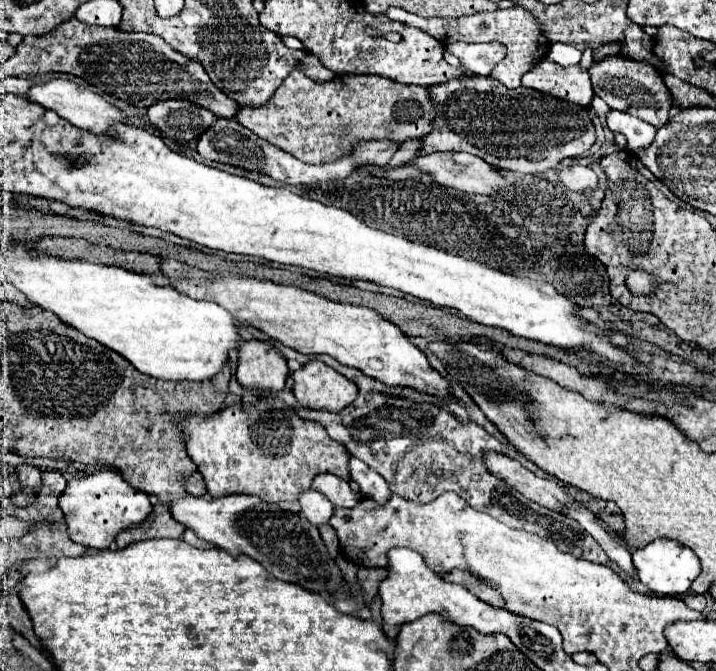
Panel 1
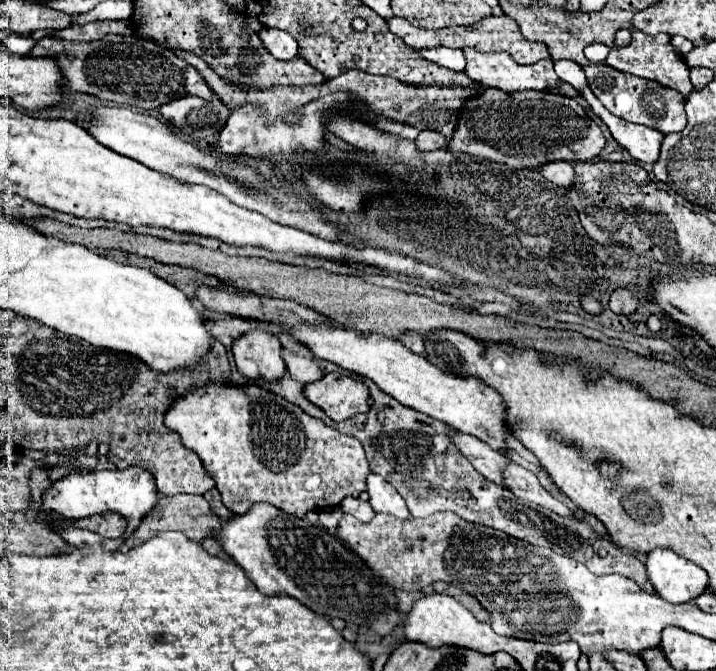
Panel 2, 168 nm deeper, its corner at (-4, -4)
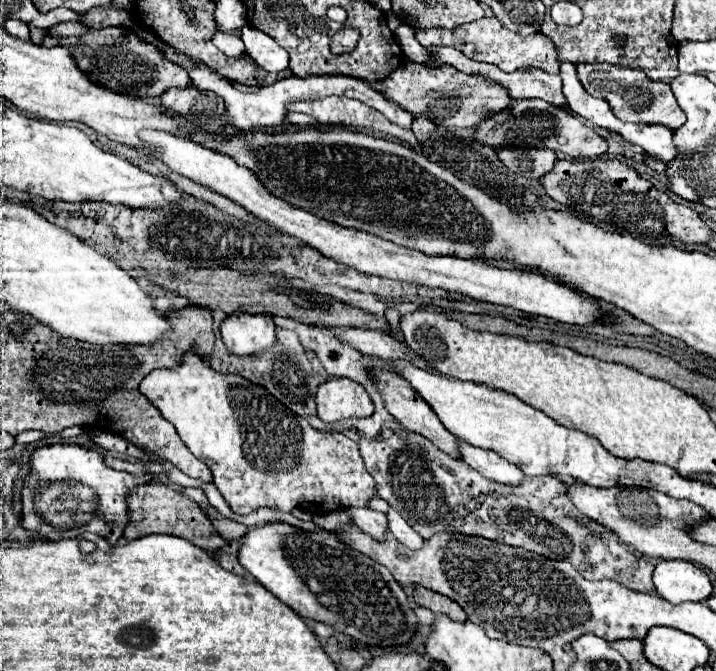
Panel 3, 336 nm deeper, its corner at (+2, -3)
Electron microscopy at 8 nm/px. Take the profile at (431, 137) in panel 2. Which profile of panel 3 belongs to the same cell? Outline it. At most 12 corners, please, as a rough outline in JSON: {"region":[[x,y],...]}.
{"region":[[427,116],[413,118],[411,130],[419,142],[425,142],[433,132],[433,124]]}

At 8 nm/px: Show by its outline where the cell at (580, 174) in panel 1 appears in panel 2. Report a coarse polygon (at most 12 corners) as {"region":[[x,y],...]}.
{"region":[[557,161],[539,173],[547,181],[561,189],[577,185],[573,165]]}

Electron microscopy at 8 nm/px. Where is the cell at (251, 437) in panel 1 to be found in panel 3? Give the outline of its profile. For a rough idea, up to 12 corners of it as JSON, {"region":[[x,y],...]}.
{"region":[[185,352],[141,384],[235,514],[377,496],[357,442]]}

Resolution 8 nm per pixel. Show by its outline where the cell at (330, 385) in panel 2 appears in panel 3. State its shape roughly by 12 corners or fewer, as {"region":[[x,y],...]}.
{"region":[[349,378],[319,386],[323,422],[375,412],[365,388]]}

